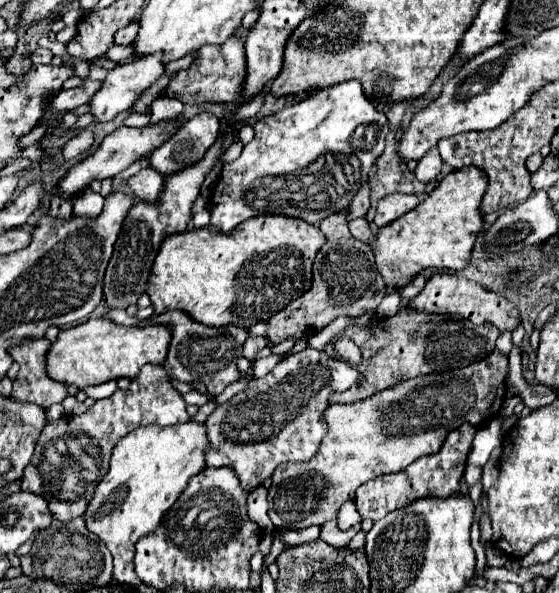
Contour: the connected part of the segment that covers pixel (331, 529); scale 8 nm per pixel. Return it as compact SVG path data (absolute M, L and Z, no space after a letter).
M329 520L327 524L321 526L321 534L319 534L319 538L321 538L323 542L335 546L335 548L343 548L343 546L347 546L347 544L351 542L351 538L353 538L359 530L361 530L361 526L355 524L355 526L351 526L351 528L343 532L343 530L337 528L335 520Z

